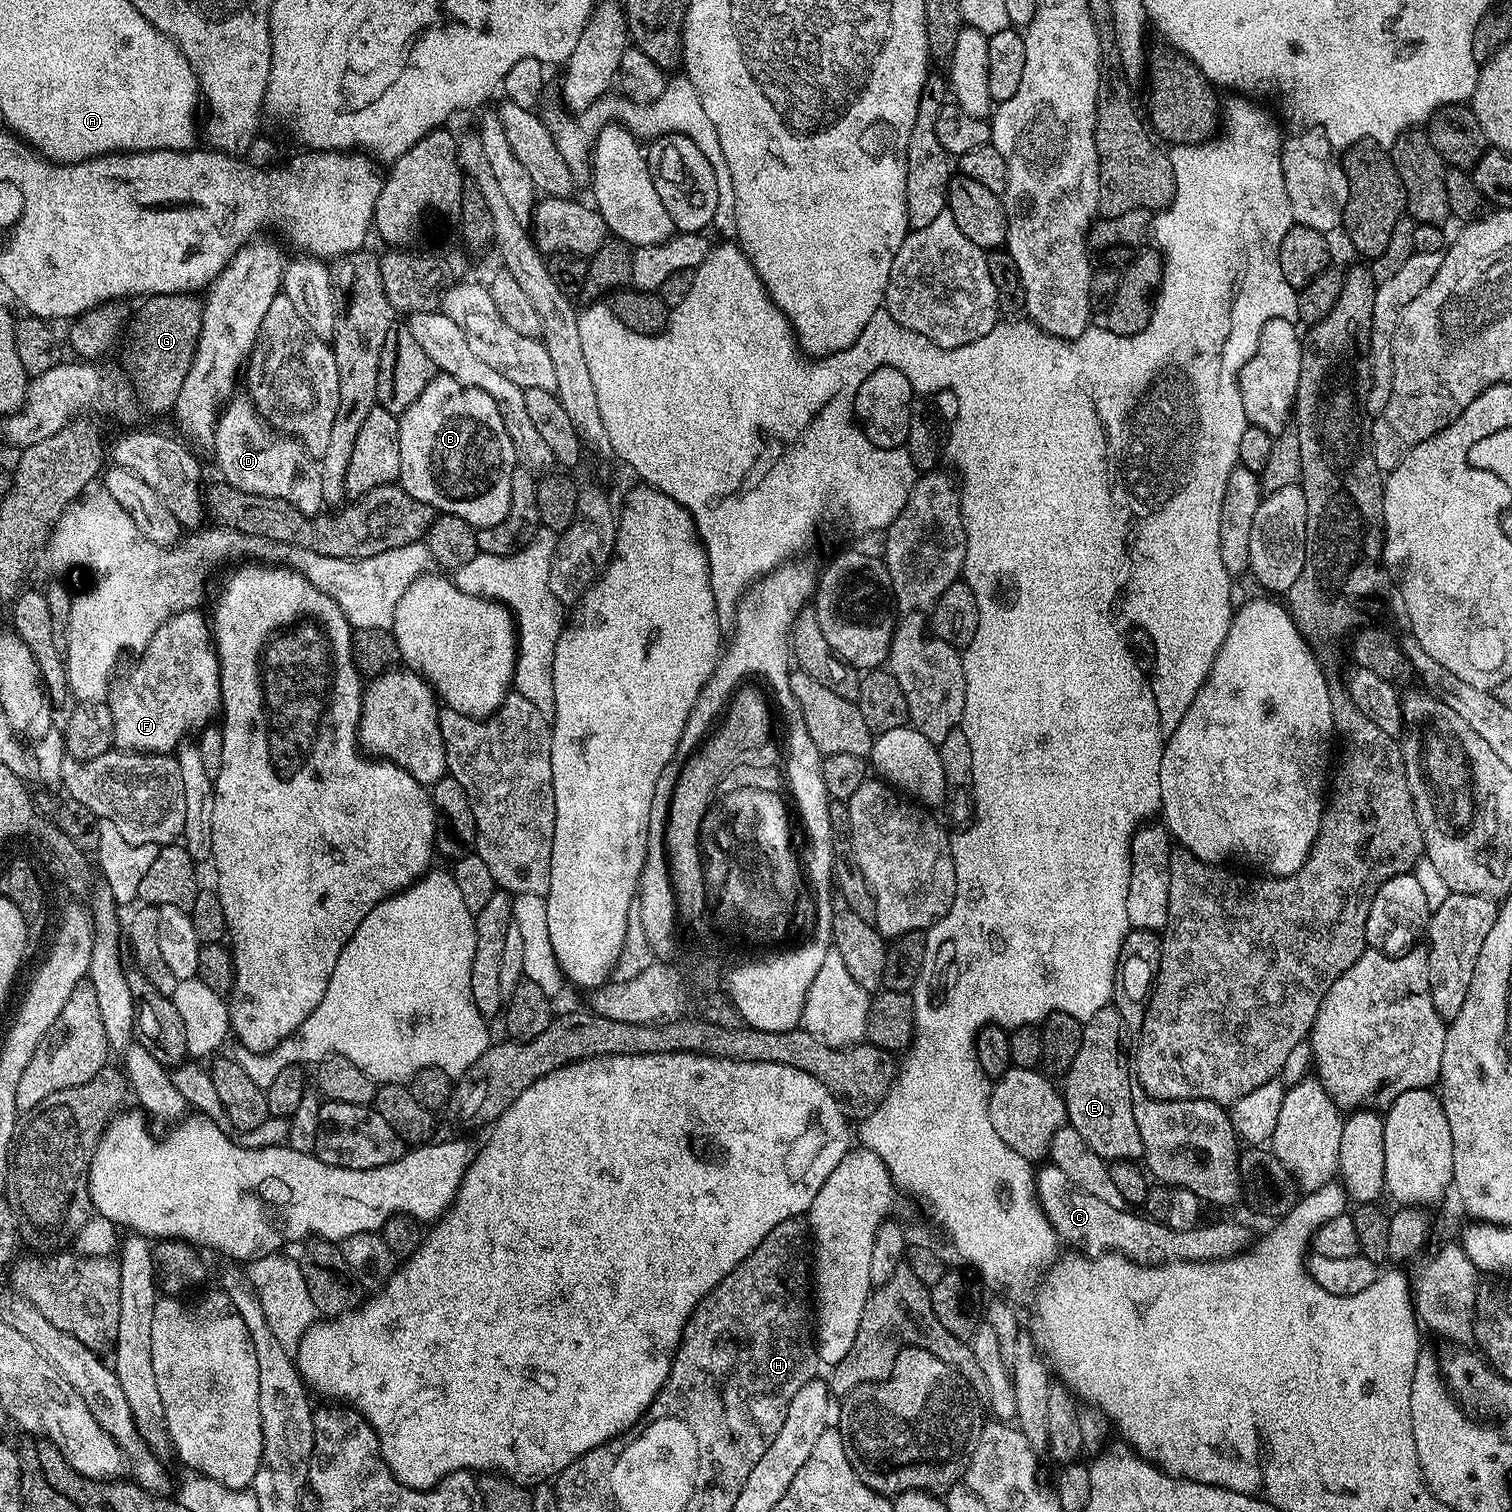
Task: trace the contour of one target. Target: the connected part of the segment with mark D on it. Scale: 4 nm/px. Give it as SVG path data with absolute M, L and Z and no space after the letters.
M233 395L223 405L210 446L216 450L216 464L224 475L223 483L246 490L246 494L282 498L307 516L319 516L325 511L317 461L300 441L277 432L261 418L247 395Z

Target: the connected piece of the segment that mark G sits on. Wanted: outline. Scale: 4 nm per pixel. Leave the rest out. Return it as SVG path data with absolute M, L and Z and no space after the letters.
M186 292L150 296L141 304L130 320L132 341L124 352L122 368L147 411L171 413L198 350L204 305L199 295Z

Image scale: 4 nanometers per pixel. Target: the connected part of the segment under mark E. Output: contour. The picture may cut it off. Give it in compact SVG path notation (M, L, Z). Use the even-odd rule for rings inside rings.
M1109 1006L1098 1010L1098 1014L1083 1021L1083 1025L1082 1046L1078 1046L1078 1054L1063 1077L1065 1080L1064 1088L1062 1084L1062 1095L1067 1123L1074 1130L1078 1130L1078 1134L1082 1134L1084 1145L1094 1150L1094 1154L1101 1156L1104 1161L1139 1161L1144 1155L1144 1147L1138 1134L1138 1122L1134 1122L1132 1109L1134 1076L1130 1071L1130 1033L1126 1030L1126 1022L1122 1022L1122 1014L1118 1014L1116 1008Z

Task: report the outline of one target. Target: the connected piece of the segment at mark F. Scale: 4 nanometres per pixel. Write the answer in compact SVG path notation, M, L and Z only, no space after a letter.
M189 610L171 616L165 624L158 626L154 638L150 638L137 660L140 661L129 670L121 684L119 681L115 685L110 696L115 747L126 752L175 753L185 743L187 732L195 733L209 727L222 708L220 659L216 656L216 645L205 613L203 616L200 610Z

